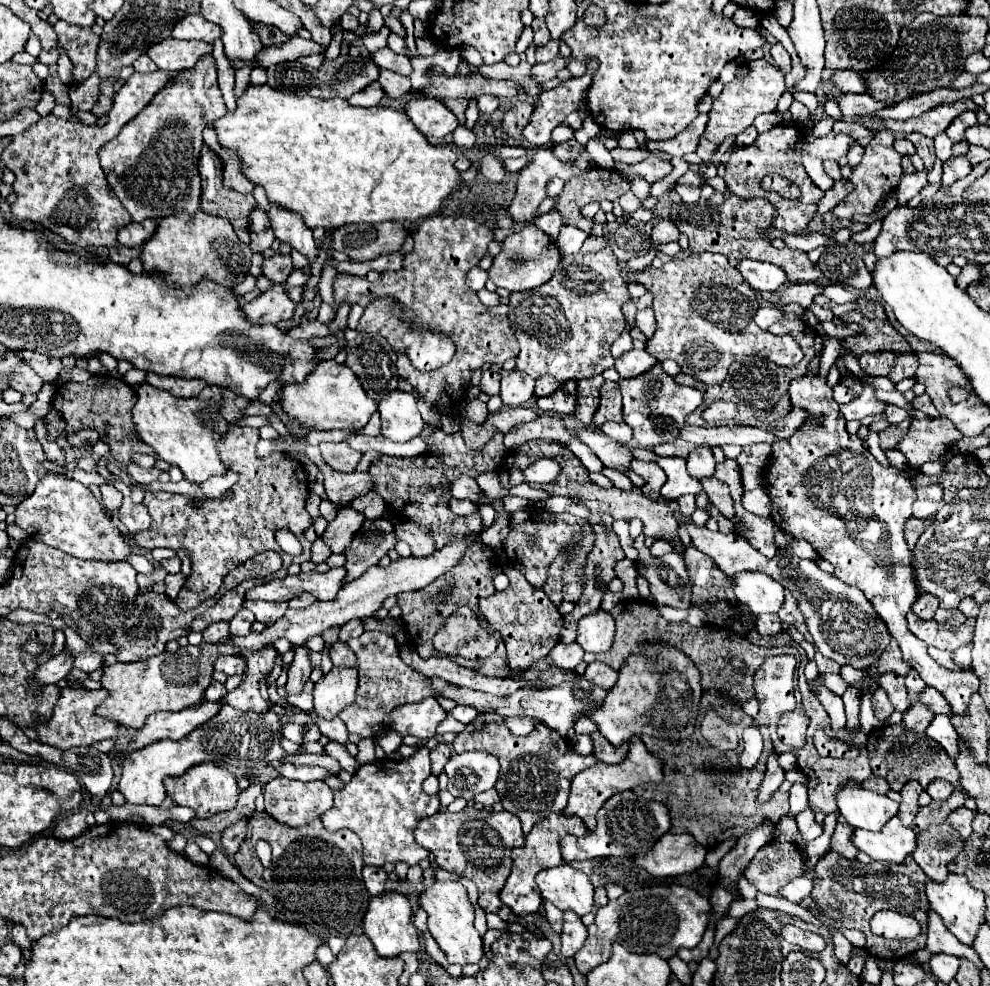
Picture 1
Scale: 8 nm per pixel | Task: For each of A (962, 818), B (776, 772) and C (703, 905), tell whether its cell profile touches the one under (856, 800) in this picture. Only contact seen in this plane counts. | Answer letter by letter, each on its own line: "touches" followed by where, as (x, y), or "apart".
A: apart
B: apart
C: apart

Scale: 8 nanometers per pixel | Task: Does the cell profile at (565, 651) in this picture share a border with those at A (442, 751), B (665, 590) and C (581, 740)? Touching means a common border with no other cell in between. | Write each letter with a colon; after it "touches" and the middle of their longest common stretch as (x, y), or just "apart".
A: apart
B: apart
C: apart

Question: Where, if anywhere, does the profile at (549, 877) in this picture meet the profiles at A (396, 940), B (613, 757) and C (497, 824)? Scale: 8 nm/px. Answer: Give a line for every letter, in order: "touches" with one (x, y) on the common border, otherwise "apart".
A: apart
B: apart
C: apart

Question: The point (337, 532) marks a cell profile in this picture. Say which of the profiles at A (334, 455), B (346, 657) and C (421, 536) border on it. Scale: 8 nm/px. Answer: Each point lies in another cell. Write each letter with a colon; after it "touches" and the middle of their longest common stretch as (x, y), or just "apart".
A: apart
B: apart
C: apart

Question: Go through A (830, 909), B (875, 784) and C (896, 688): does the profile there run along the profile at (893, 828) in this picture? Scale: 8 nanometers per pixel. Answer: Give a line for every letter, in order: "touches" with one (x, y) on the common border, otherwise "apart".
A: touches (891, 862)
B: apart
C: apart

